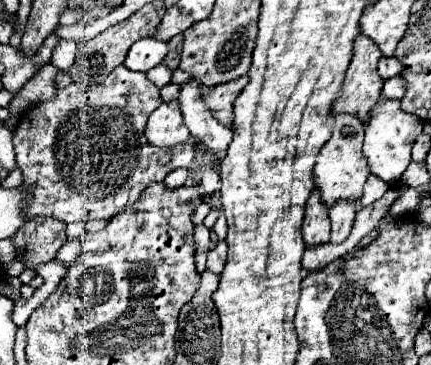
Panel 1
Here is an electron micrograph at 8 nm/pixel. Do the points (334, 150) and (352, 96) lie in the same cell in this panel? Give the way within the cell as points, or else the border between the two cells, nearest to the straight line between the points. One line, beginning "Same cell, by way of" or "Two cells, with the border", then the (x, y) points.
Two cells, with the border (333, 115), (349, 114), (357, 117), (357, 119), (359, 119), (359, 121), (361, 121), (361, 123), (363, 123), (363, 125), (366, 126)

